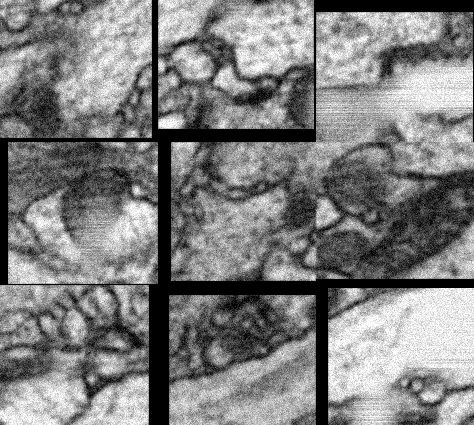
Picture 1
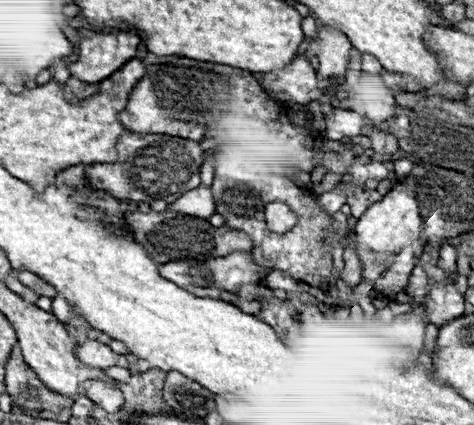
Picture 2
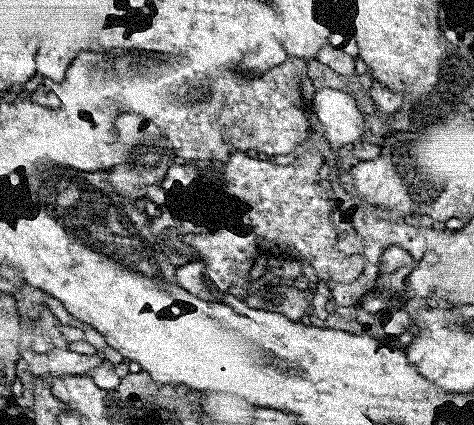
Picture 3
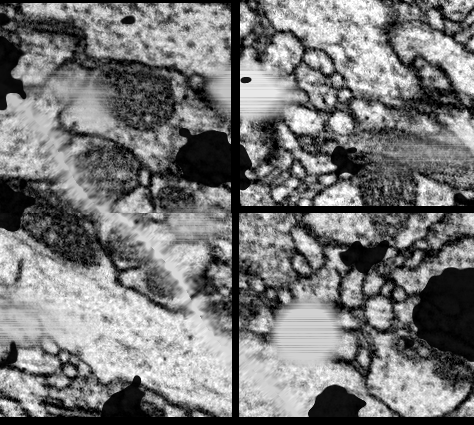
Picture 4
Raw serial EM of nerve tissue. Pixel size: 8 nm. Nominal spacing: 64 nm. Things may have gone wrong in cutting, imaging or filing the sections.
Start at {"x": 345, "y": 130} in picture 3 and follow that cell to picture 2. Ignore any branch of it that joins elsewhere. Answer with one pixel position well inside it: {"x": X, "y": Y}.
{"x": 342, "y": 124}

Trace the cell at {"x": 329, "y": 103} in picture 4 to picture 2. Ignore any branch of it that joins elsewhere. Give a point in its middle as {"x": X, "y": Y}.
{"x": 380, "y": 107}

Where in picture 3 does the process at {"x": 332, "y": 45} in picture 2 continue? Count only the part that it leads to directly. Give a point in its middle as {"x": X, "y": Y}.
{"x": 301, "y": 40}

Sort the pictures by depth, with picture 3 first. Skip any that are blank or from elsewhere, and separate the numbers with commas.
3, 1, 4, 2

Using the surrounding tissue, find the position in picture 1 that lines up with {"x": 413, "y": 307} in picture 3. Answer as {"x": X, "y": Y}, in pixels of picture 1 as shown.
{"x": 82, "y": 347}

